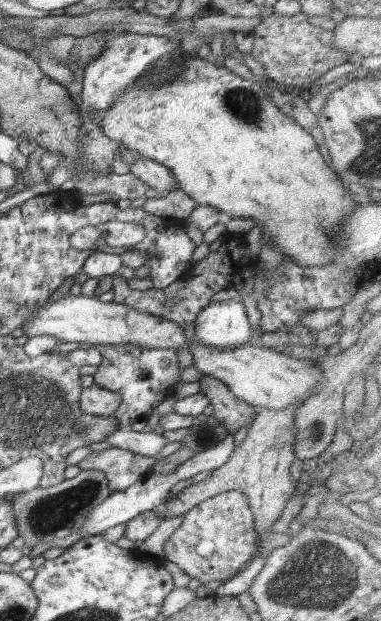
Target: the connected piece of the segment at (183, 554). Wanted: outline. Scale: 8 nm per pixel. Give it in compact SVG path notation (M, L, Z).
M227 491L199 503L184 514L180 527L164 546L165 559L176 563L190 578L199 583L212 580L227 581L260 552L260 542L252 524L253 513L244 494Z

